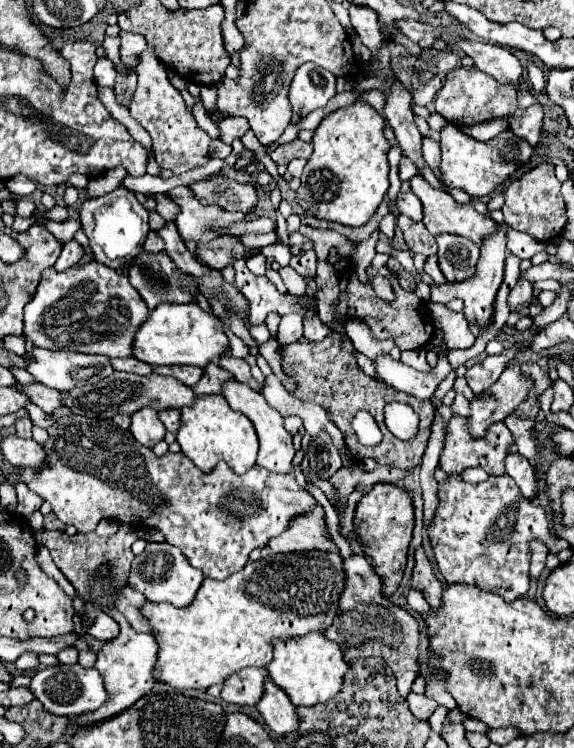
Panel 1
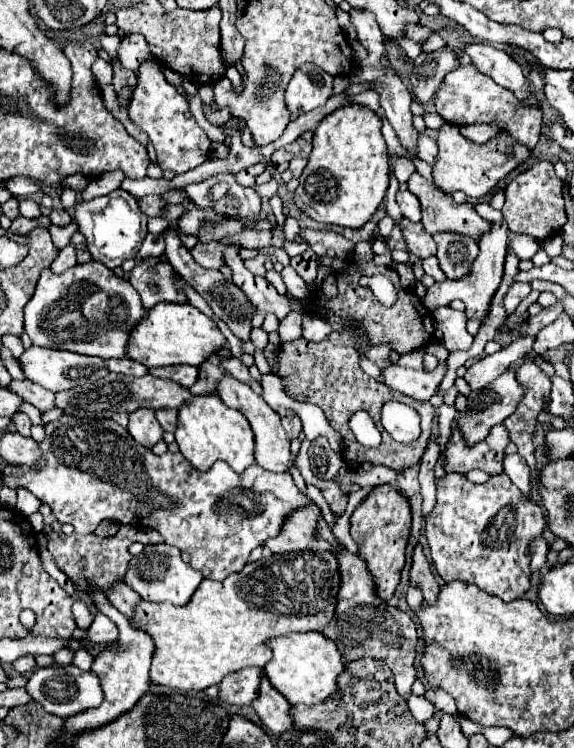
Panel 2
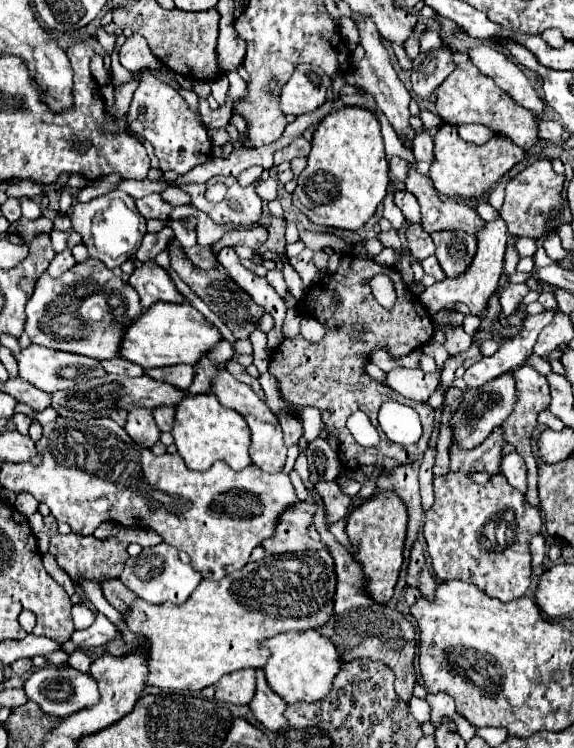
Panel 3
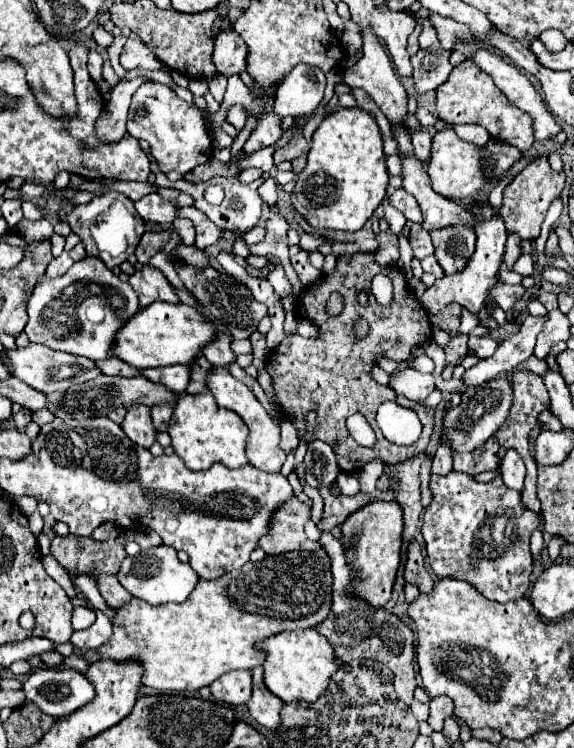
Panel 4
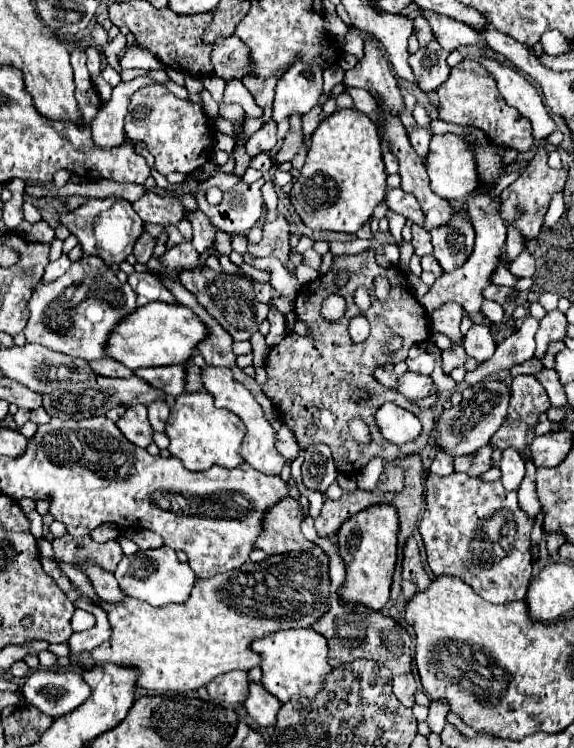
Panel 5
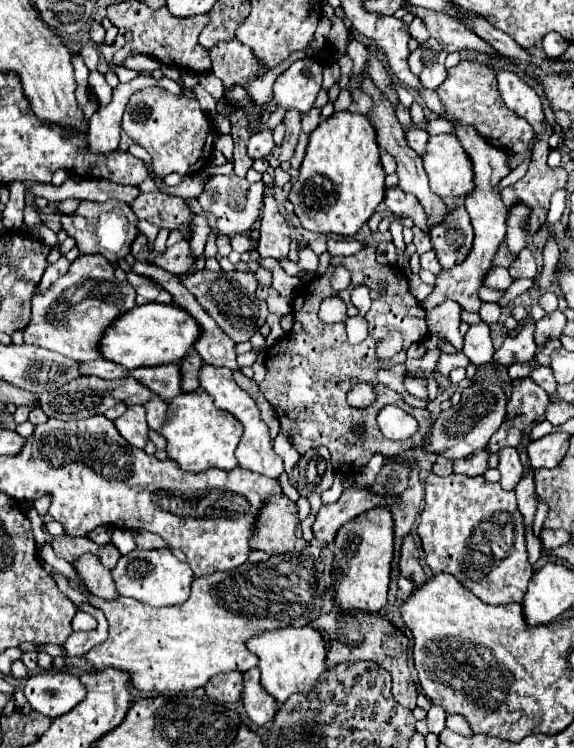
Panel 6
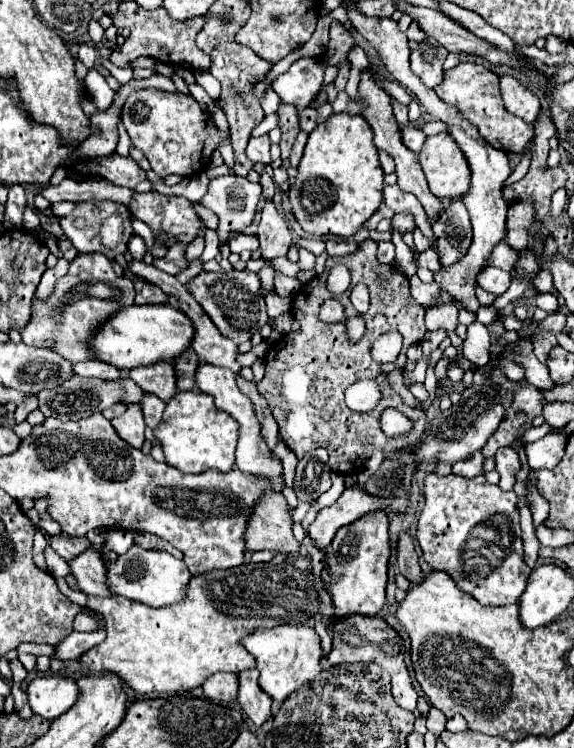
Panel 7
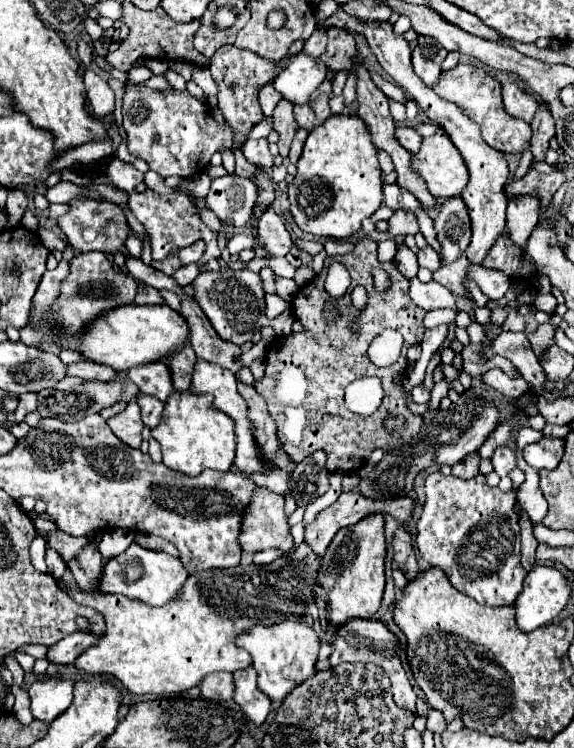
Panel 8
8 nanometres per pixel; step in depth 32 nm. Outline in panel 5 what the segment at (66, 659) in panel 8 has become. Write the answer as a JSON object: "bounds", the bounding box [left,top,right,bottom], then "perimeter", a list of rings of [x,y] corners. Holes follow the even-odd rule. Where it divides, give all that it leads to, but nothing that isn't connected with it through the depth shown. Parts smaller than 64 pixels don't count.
{"bounds":[68,600,110,654],"perimeter":[[[80,600],[80,602],[76,602],[76,606],[82,608],[82,610],[90,610],[96,616],[96,626],[90,628],[90,630],[74,632],[68,638],[70,654],[82,654],[86,650],[90,652],[90,650],[94,650],[96,646],[100,646],[102,642],[106,642],[110,638],[110,622],[108,622],[102,608],[90,604],[90,600]]]}

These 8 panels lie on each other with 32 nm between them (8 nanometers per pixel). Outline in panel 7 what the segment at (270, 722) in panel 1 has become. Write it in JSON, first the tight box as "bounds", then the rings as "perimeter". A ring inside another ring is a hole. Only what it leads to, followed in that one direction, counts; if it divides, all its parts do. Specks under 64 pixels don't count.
{"bounds":[236,668,272,726],"perimeter":[[[256,668],[238,672],[238,698],[236,700],[256,726],[262,726],[272,716],[272,698],[264,690],[260,690]]]}

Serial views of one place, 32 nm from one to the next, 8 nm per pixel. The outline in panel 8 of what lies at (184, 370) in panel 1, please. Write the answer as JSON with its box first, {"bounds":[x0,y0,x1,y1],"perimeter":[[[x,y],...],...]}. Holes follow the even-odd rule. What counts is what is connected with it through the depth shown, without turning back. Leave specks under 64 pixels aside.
{"bounds":[128,362,174,400],"perimeter":[[[150,362],[150,366],[136,366],[128,370],[128,380],[138,386],[140,392],[152,394],[158,400],[166,400],[174,392],[170,370],[162,362]]]}

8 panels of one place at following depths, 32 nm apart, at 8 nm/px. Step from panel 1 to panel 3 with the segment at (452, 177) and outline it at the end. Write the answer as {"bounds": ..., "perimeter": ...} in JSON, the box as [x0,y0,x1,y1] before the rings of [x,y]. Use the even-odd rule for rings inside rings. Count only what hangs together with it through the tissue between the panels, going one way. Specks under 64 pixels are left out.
{"bounds":[430,124,524,198],"perimeter":[[[444,124],[434,136],[434,162],[430,164],[430,178],[440,194],[446,194],[450,198],[452,196],[478,198],[522,158],[524,158],[524,150],[520,150],[508,138],[492,136],[484,146],[476,146],[464,142],[454,126]]]}

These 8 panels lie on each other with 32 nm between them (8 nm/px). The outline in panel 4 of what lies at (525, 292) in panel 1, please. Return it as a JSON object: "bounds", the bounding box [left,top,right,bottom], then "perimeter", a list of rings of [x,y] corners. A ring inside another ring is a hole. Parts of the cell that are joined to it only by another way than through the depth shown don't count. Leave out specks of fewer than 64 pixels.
{"bounds":[488,284,526,312],"perimeter":[[[496,284],[496,286],[492,286],[492,288],[488,290],[488,298],[496,300],[496,304],[498,304],[504,312],[510,312],[510,310],[514,308],[514,304],[522,298],[524,292],[526,292],[526,290],[524,290],[520,284],[516,284],[516,286]]]}

